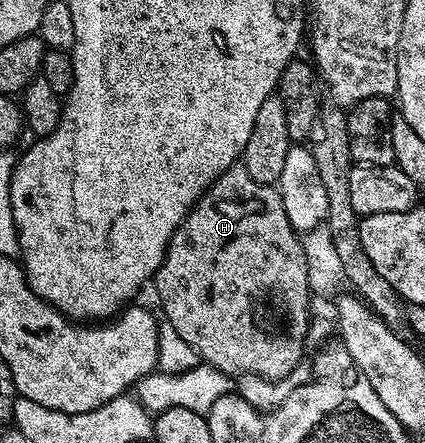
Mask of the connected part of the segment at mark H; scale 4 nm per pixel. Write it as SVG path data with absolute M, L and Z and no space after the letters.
M244 164L232 165L205 194L193 205L193 209L185 218L175 235L169 240L163 263L157 268L155 286L157 297L161 300L161 309L165 312L164 320L179 333L179 338L190 344L200 360L211 368L217 368L232 379L245 373L254 373L269 381L279 381L288 376L297 365L302 364L305 353L305 340L311 336L309 328L311 314L311 290L309 288L309 272L307 271L307 255L299 233L293 229L284 210L283 199L278 190L271 185L255 183L251 175L247 175Z

